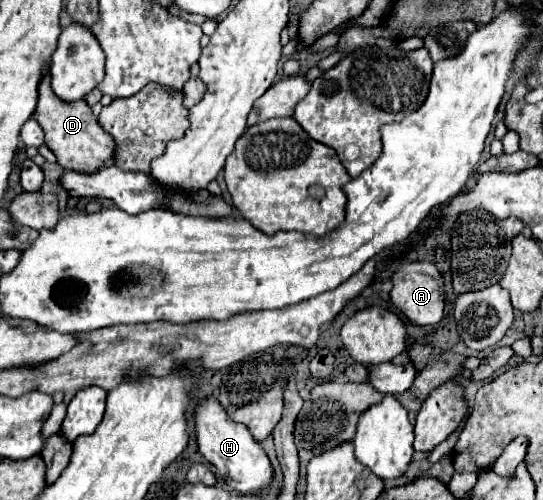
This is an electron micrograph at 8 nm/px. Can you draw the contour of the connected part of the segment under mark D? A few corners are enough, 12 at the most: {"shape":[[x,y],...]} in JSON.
{"shape":[[46,71],[32,115],[68,171],[94,173],[114,139],[84,99],[62,101]]}

